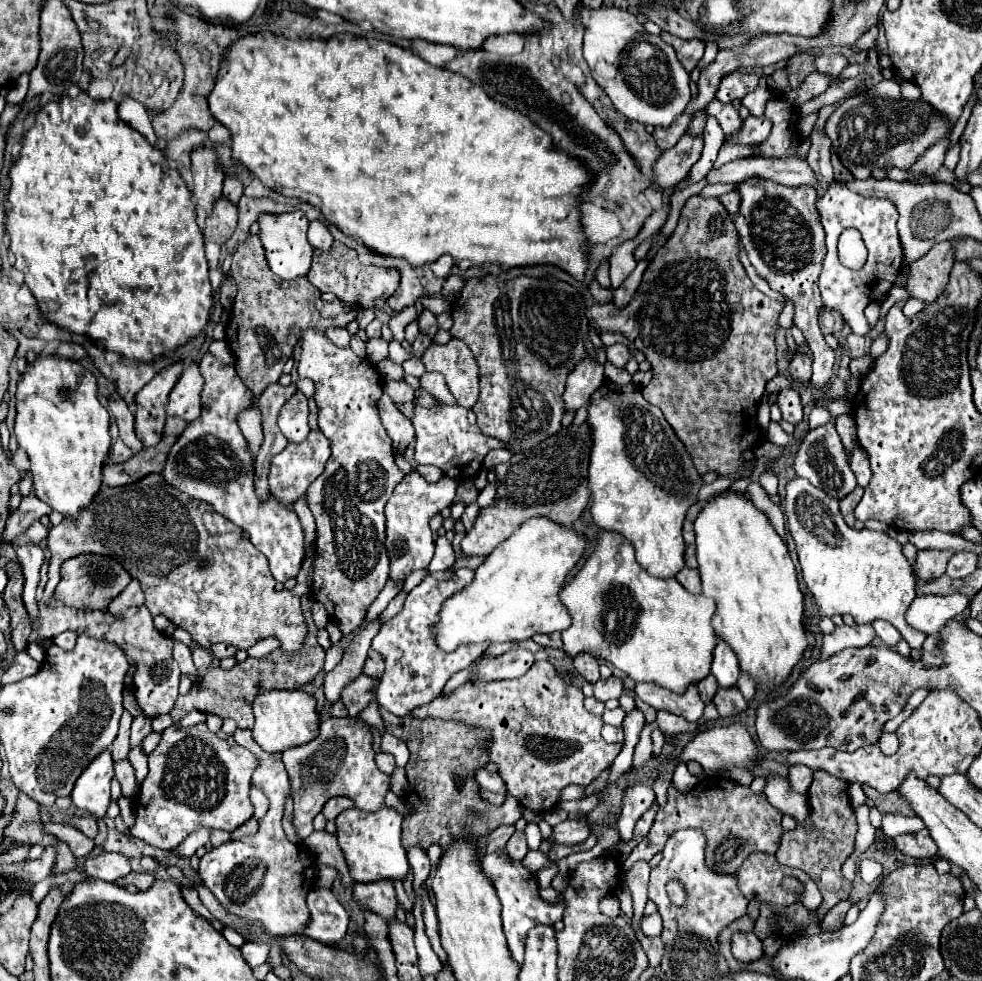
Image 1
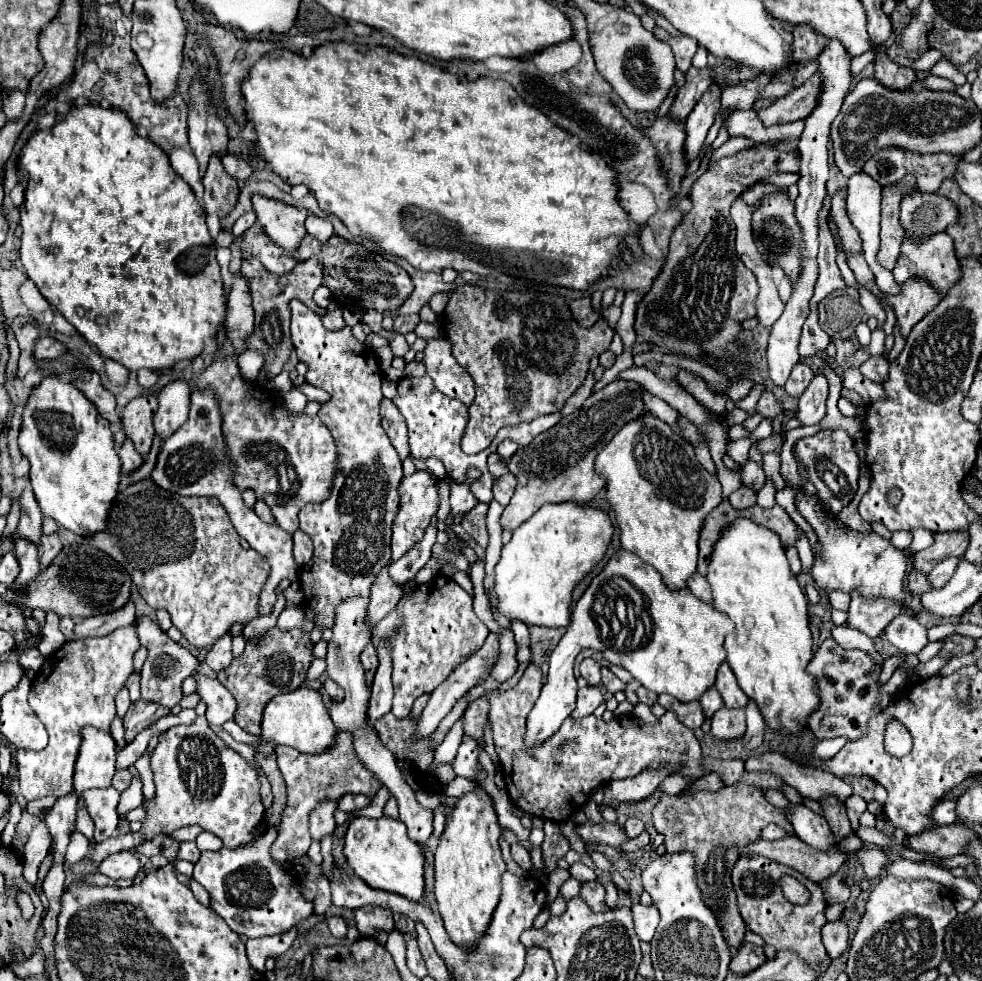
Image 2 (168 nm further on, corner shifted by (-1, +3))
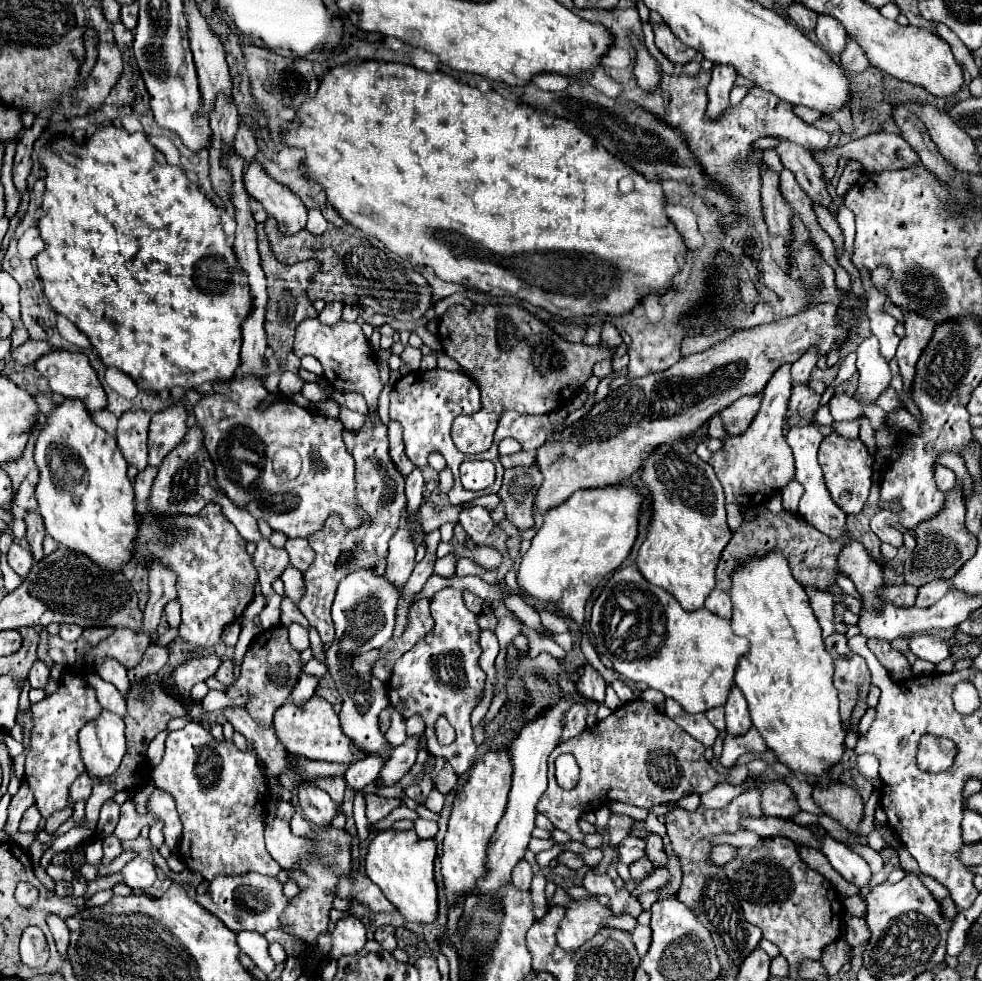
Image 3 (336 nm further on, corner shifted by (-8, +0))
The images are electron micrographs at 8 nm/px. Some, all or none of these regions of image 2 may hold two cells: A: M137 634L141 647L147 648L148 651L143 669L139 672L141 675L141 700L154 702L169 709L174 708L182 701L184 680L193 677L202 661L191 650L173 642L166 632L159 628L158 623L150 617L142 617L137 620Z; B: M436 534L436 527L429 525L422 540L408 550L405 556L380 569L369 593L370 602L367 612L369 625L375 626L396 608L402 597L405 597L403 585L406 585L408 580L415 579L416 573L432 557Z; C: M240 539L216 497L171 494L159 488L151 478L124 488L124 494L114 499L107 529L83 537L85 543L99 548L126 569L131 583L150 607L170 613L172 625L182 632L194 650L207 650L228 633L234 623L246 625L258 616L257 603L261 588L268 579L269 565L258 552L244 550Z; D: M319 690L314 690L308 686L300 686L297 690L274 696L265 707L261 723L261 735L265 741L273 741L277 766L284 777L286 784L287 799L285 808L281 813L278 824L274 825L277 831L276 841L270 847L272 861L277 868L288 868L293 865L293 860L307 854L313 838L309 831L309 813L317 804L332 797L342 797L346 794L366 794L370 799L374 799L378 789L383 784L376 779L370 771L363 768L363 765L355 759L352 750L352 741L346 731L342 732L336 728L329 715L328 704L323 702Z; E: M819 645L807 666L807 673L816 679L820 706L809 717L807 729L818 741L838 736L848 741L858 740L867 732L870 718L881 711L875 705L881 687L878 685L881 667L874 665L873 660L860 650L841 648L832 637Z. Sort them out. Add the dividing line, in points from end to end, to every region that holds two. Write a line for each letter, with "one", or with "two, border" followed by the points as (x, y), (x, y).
A: one
B: two, border (389, 565), (389, 575), (402, 585)
C: one
D: two, border (338, 730), (333, 746), (323, 753), (305, 753), (287, 745), (277, 745)
E: one

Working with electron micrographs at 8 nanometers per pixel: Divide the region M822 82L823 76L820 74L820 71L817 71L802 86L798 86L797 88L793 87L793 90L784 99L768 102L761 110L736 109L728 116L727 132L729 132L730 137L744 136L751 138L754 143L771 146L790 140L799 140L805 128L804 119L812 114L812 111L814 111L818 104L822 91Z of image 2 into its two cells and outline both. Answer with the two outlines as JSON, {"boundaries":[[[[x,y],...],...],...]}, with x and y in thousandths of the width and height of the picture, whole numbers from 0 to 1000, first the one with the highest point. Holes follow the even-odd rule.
{"boundaries":[[[[832,72],[827,78],[823,80],[817,88],[813,88],[812,90],[808,89],[808,92],[804,93],[798,101],[782,104],[778,110],[771,112],[775,125],[787,128],[823,120],[833,106],[834,98],[837,93],[837,84],[838,77],[835,75],[835,72]]],[[[749,111],[740,121],[740,135],[743,140],[758,139],[765,141],[768,146],[792,148],[804,143],[814,143],[819,134],[819,121],[787,128],[775,125],[771,112]]]]}

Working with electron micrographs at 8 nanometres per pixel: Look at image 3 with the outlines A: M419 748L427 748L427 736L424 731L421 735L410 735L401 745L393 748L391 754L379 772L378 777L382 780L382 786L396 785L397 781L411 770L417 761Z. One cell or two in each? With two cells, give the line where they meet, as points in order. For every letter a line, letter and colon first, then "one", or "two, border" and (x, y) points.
A: one

